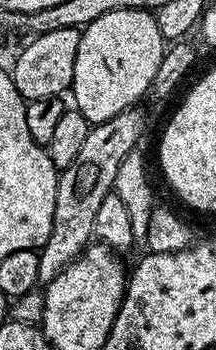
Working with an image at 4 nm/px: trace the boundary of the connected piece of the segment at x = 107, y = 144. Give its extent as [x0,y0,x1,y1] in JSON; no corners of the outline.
[39,105,147,287]

